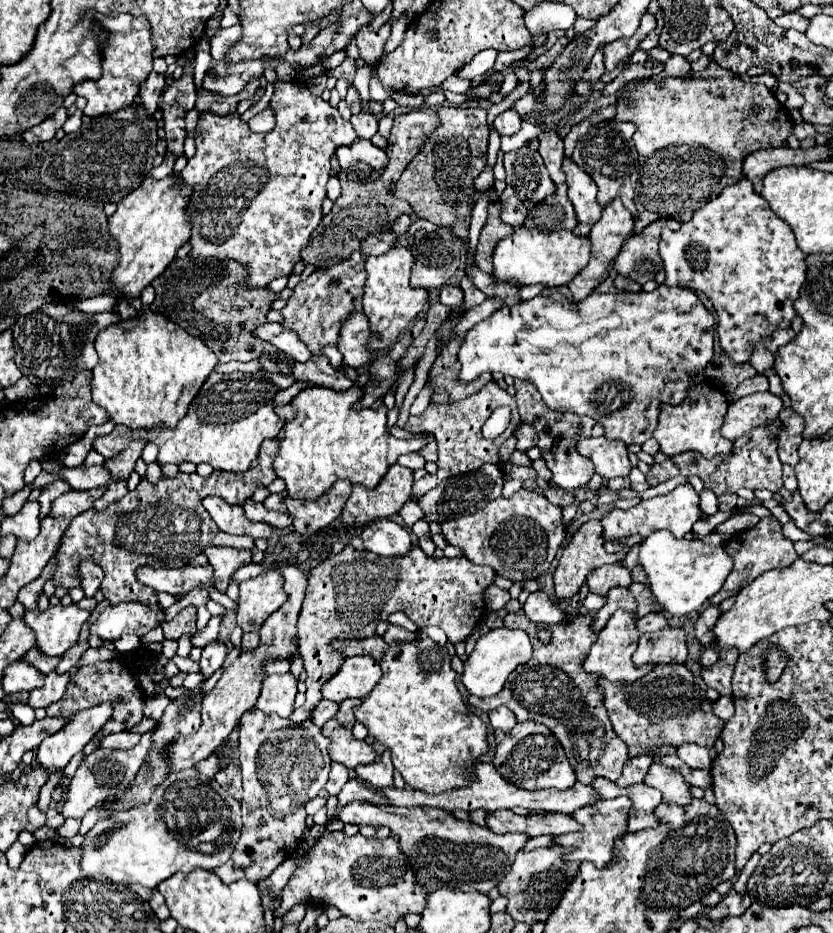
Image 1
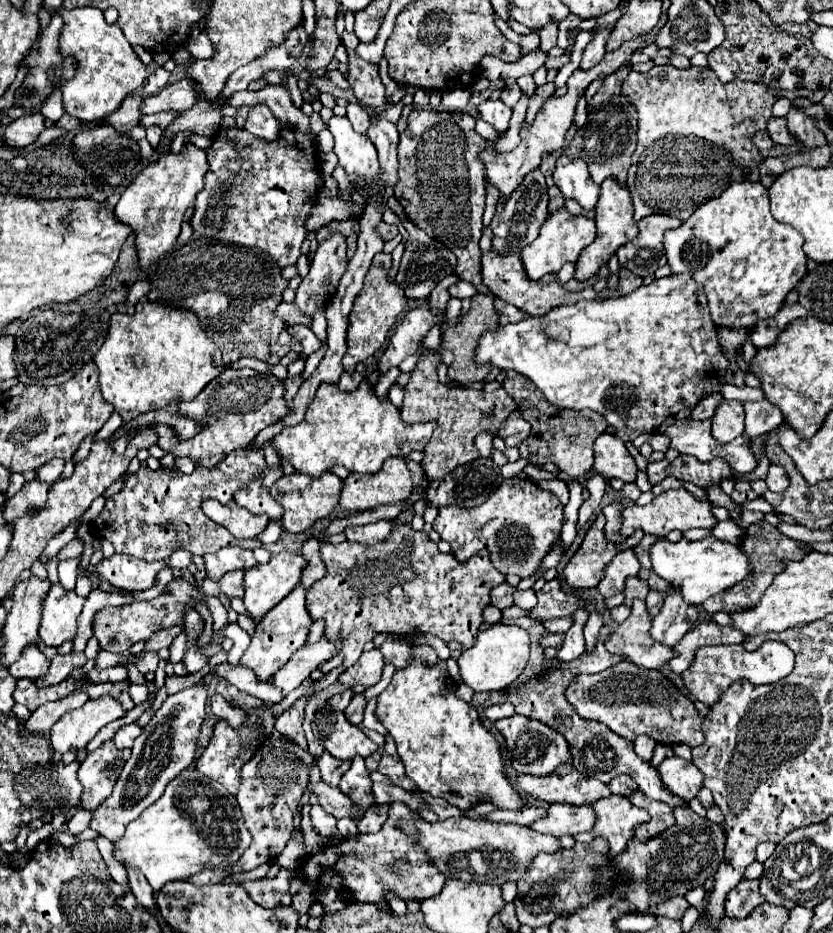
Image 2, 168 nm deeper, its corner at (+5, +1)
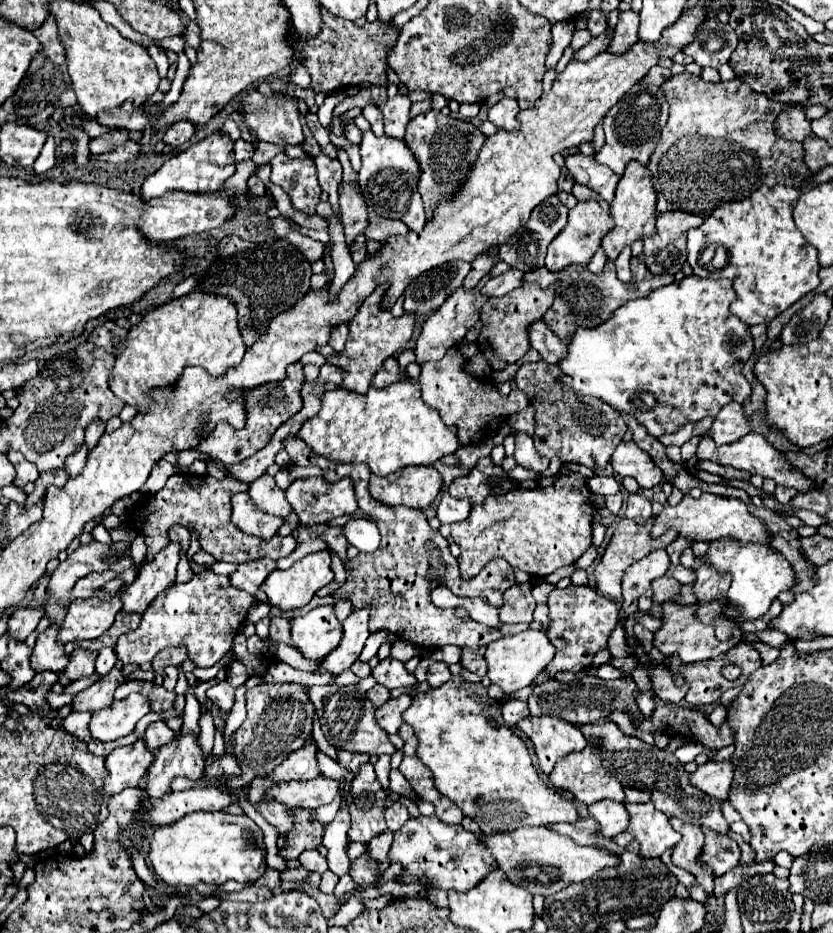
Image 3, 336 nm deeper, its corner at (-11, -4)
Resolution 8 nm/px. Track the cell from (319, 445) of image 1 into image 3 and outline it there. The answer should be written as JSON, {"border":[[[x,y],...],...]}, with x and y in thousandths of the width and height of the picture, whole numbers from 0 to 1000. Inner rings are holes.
{"border":[[[497,405],[463,416],[444,414],[439,422],[413,416],[389,420],[384,442],[363,454],[358,467],[379,487],[399,495],[437,495],[451,510],[466,510],[487,499],[519,499],[552,478],[547,457],[535,457],[526,442],[507,431],[504,412]]]}

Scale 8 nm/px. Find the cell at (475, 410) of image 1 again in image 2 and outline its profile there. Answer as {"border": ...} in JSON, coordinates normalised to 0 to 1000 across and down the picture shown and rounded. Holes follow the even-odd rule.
{"border":[[[511,380],[509,385],[502,387],[487,413],[487,426],[483,434],[485,453],[514,453],[514,451],[523,453],[523,462],[516,475],[509,479],[509,494],[507,494],[509,509],[516,516],[531,513],[535,507],[545,505],[547,501],[574,492],[576,483],[571,481],[569,471],[581,462],[598,466],[605,451],[612,447],[615,441],[619,441],[619,432],[605,419],[605,415],[583,421],[581,417],[533,413],[523,404],[523,391],[526,391],[523,380]]]}

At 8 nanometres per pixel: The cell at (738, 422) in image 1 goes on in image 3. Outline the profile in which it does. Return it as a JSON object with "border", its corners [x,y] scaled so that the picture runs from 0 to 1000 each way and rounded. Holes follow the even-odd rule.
{"border":[[[886,431],[872,433],[857,448],[850,467],[860,474],[860,478],[884,474],[900,463],[900,450],[893,448],[891,435]]]}

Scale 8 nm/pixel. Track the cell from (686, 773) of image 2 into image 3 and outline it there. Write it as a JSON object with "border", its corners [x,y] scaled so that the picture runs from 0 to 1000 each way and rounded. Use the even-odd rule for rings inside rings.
{"border":[[[876,810],[864,817],[848,817],[845,821],[838,821],[838,825],[828,830],[828,836],[843,849],[872,857],[879,840],[879,832],[881,832],[881,817]]]}

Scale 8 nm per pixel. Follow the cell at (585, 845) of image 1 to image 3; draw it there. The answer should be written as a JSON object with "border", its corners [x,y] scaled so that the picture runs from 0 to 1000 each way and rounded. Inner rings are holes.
{"border":[[[752,862],[756,872],[756,894],[747,892],[735,900],[752,908],[759,898],[768,902],[768,915],[773,920],[790,920],[797,911],[816,902],[816,894],[804,885],[802,875],[785,868],[785,862]]]}

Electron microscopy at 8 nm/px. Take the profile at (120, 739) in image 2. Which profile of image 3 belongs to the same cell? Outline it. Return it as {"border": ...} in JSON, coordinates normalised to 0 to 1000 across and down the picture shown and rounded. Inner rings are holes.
{"border":[[[185,774],[185,776],[180,776],[178,782],[175,782],[173,797],[175,797],[175,802],[187,804],[187,802],[206,795],[209,791],[211,791],[211,787],[209,787],[197,774]]]}

